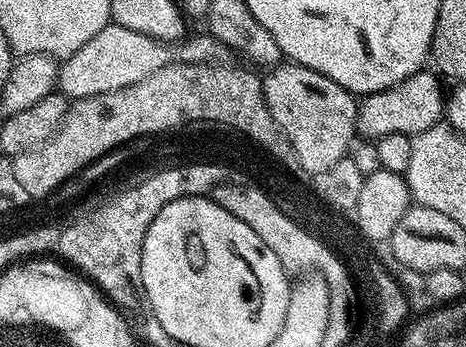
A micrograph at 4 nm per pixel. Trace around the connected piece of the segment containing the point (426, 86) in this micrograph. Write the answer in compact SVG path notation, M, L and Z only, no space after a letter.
M423 68L418 72L408 73L387 89L366 95L358 103L358 133L367 140L380 134L414 136L436 125L445 114L445 90L439 87L438 81L440 79L430 69Z

